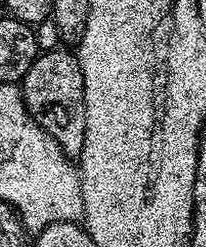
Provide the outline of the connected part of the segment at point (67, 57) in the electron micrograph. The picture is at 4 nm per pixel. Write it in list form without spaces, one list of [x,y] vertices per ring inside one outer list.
[[[70,49],[41,52],[20,81],[20,90],[26,110],[35,124],[44,128],[60,144],[65,155],[81,156],[86,140],[86,106],[84,73],[78,64],[77,54]]]

